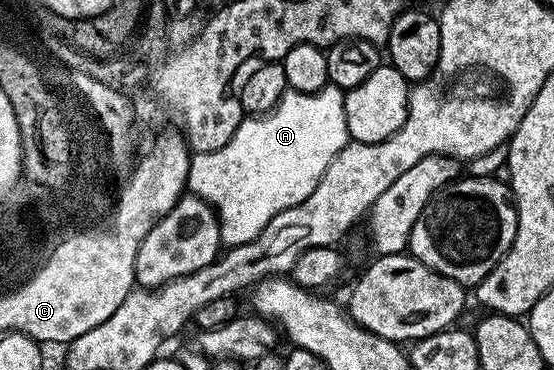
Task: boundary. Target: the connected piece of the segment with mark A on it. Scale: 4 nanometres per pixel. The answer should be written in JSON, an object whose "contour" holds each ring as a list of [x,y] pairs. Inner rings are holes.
{"contour":[[[327,84],[320,92],[305,94],[287,89],[285,96],[269,114],[243,117],[232,140],[216,152],[194,154],[186,181],[189,193],[202,198],[215,211],[219,222],[221,245],[229,248],[248,244],[280,212],[300,204],[314,191],[328,164],[351,141],[344,116],[346,95],[338,86]]]}

